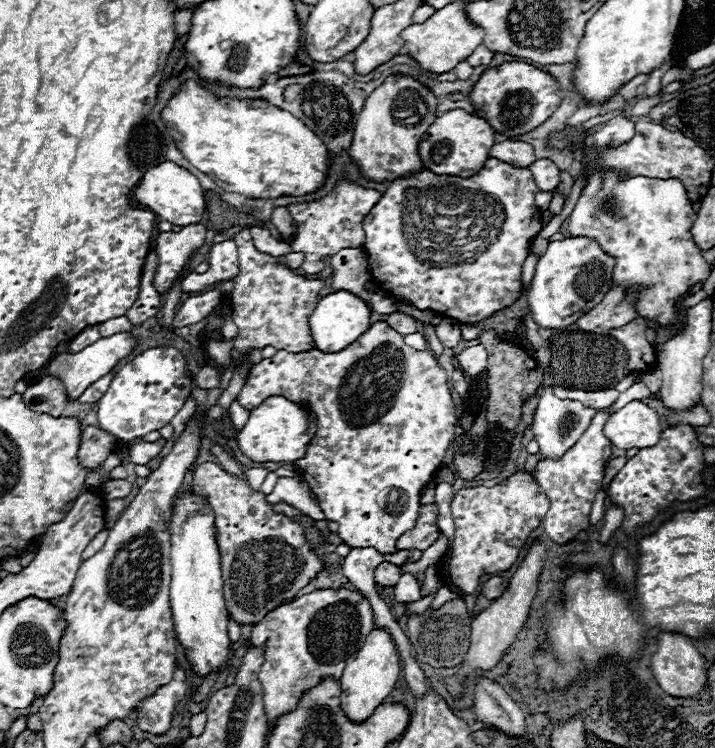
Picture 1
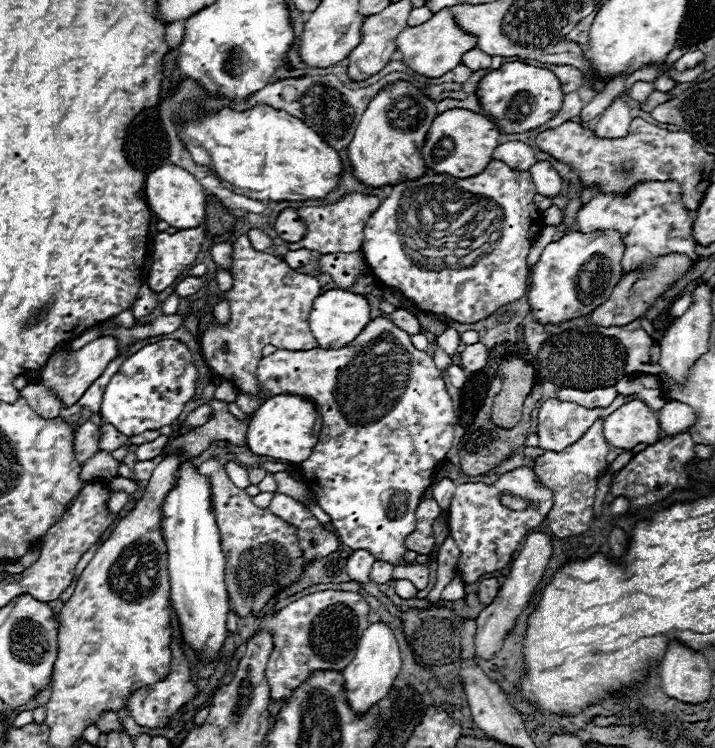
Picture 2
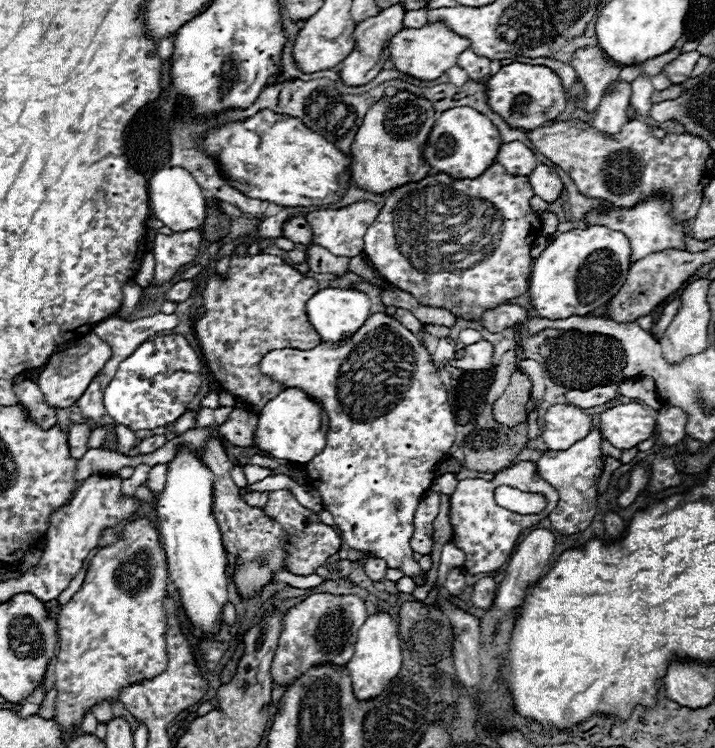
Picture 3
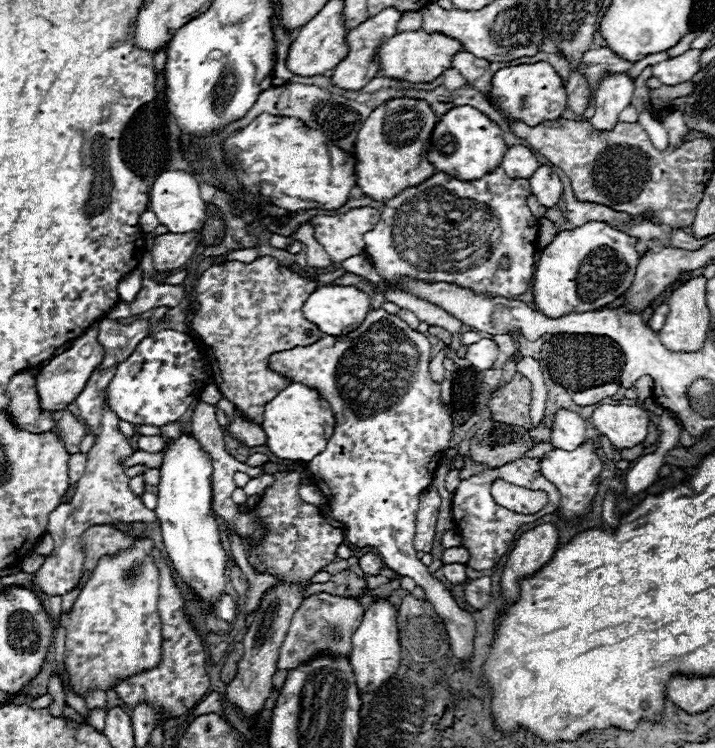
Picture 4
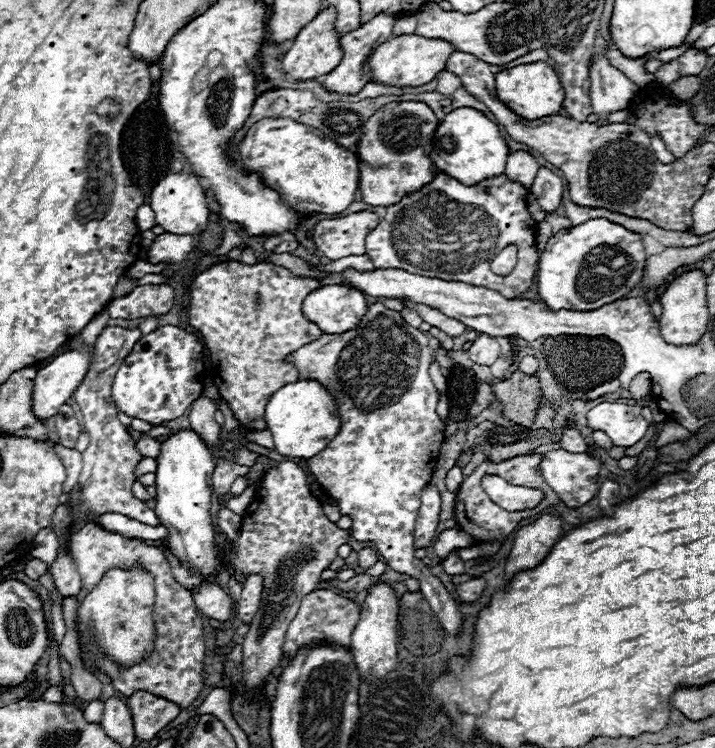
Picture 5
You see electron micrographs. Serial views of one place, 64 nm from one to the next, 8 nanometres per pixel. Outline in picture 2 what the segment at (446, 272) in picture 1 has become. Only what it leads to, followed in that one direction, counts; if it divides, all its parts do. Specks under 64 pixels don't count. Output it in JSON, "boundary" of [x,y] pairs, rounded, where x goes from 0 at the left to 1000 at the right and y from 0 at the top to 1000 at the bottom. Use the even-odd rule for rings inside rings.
{"boundary":[[[685,214],[685,219],[660,238],[593,233],[585,241],[551,246],[545,262],[531,270],[529,281],[517,286],[509,302],[512,318],[506,337],[512,353],[540,385],[576,401],[585,414],[621,420],[646,433],[677,428],[697,412],[736,393],[736,342],[758,307],[758,283],[744,270],[747,259],[750,251],[741,230],[716,227],[699,214]]]}

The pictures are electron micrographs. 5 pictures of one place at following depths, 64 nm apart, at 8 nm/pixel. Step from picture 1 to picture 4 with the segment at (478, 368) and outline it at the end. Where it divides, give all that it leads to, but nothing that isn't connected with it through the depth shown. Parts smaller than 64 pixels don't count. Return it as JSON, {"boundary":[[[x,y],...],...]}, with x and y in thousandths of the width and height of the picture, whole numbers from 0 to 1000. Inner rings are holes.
{"boundary":[[[674,452],[666,460],[657,460],[652,471],[652,481],[657,484],[657,489],[669,495],[685,495],[694,484],[694,476],[697,476],[697,463],[683,452]]]}

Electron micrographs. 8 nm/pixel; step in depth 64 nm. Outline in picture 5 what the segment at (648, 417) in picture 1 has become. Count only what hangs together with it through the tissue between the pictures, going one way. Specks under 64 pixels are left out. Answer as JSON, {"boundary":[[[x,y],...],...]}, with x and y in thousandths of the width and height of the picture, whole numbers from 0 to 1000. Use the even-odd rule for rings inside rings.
{"boundary":[[[842,537],[822,551],[822,570],[828,575],[842,575],[853,583],[859,596],[887,596],[901,586],[906,564],[895,553],[895,543],[878,543],[867,537]]]}

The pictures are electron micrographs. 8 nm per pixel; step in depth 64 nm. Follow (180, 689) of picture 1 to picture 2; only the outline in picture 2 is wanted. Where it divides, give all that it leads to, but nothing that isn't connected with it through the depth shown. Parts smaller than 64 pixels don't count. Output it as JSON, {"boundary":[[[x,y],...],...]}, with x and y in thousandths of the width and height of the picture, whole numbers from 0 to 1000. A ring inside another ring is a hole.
{"boundary":[[[241,856],[241,890],[238,890],[238,901],[232,909],[215,914],[215,917],[204,917],[199,922],[193,922],[182,939],[179,939],[179,949],[185,955],[185,960],[190,963],[193,971],[201,971],[201,973],[213,973],[213,976],[221,976],[221,973],[232,973],[235,965],[238,965],[238,957],[252,947],[257,944],[271,928],[274,928],[274,920],[266,909],[266,893],[263,893],[263,885],[260,890],[255,890],[260,885],[257,880],[257,872],[255,872],[255,864],[249,856]]]}

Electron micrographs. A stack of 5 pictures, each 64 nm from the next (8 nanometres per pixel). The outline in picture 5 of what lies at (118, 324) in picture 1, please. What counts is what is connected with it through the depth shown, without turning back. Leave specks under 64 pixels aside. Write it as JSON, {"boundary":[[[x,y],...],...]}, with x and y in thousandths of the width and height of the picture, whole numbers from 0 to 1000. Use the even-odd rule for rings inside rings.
{"boundary":[[[194,348],[179,361],[179,369],[182,369],[185,374],[196,374],[201,366],[224,366],[229,358],[232,358],[229,353],[227,353],[227,356],[215,356],[215,353],[208,349]]]}

